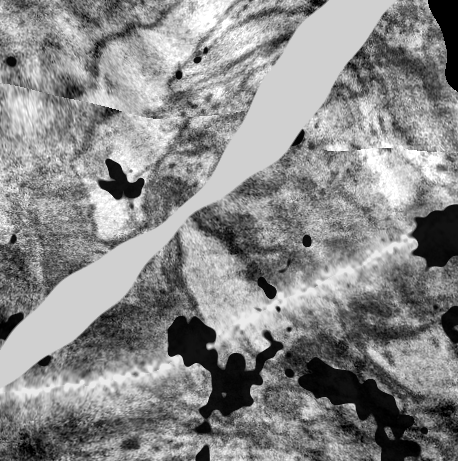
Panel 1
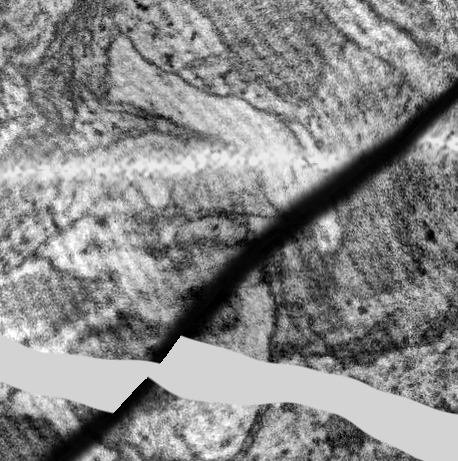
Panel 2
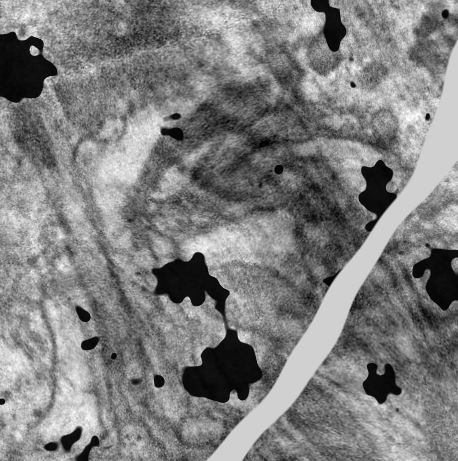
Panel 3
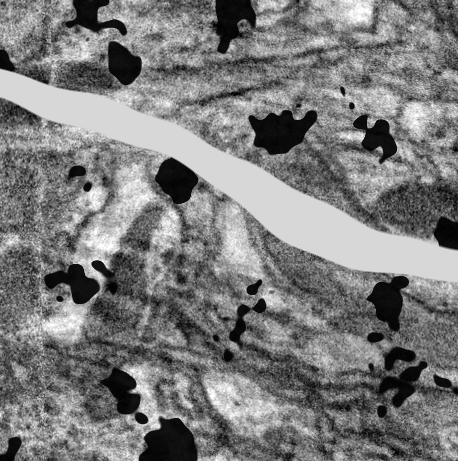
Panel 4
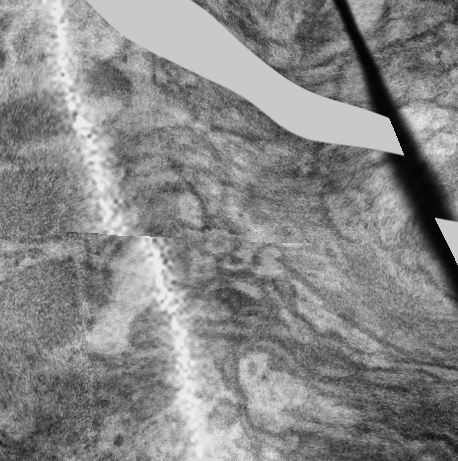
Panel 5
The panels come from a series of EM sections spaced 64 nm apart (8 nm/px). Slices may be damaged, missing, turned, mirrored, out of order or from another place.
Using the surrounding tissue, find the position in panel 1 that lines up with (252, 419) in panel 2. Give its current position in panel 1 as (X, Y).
(254, 347)

